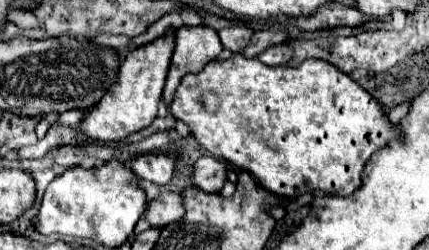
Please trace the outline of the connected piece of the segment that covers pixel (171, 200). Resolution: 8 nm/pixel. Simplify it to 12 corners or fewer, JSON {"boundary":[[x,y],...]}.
{"boundary":[[162,191],[148,201],[144,221],[162,229],[176,223],[182,211],[180,195]]}

